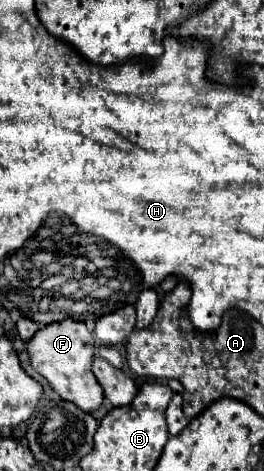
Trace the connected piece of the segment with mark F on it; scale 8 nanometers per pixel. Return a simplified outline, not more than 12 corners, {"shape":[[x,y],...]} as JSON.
{"shape":[[71,318],[27,344],[31,366],[63,400],[93,412],[93,332]]}

